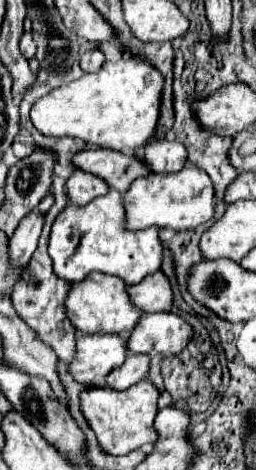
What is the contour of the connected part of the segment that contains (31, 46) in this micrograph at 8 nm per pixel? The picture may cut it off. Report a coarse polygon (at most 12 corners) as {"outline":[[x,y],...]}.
{"outline":[[28,31],[20,37],[20,51],[26,59],[34,57],[36,43]]}

